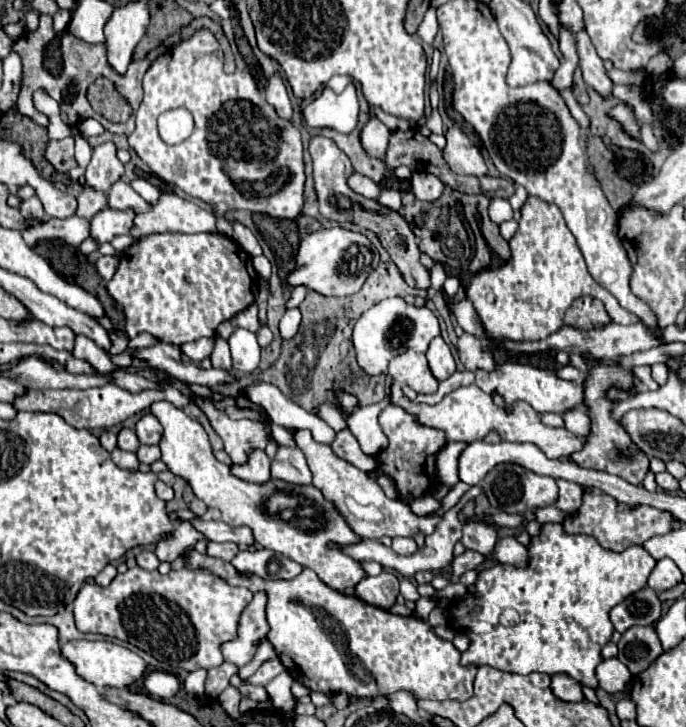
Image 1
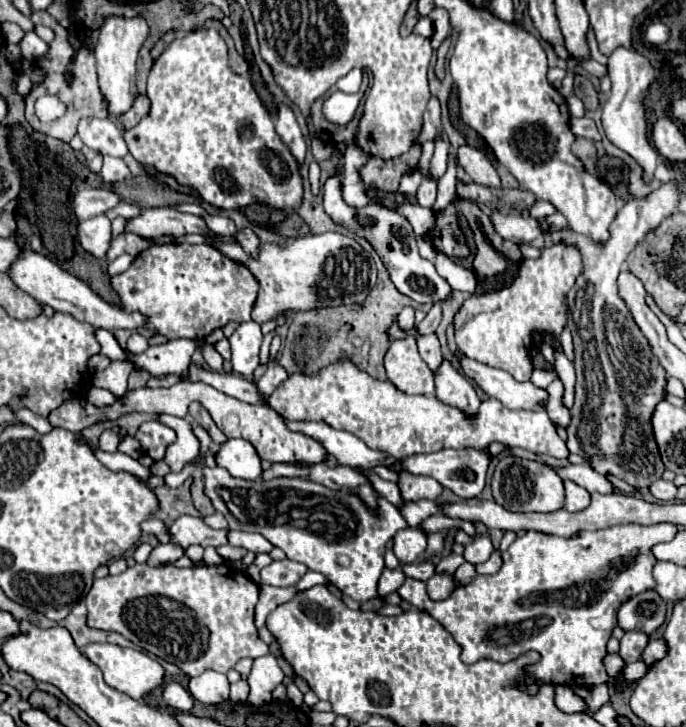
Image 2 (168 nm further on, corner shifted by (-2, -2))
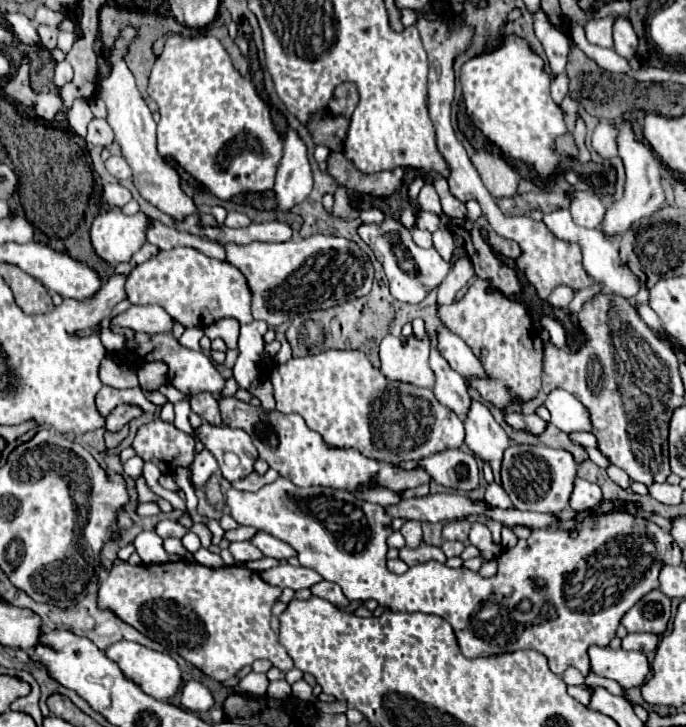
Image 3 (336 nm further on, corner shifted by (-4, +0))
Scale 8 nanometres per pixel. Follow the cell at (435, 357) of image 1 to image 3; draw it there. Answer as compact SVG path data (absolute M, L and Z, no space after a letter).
M472 402L472 408L466 416L466 438L464 442L474 456L488 462L494 472L496 484L500 484L500 464L502 452L510 446L510 438L504 428L494 420L490 410L480 402Z

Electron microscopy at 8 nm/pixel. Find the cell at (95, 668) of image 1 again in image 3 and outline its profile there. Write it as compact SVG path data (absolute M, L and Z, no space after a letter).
M116 642L106 650L106 656L112 658L122 668L122 672L130 680L134 680L146 694L150 694L150 696L154 696L158 700L170 700L178 692L178 688L182 684L180 666L168 653L156 652L156 650L146 648L146 646L138 644L138 642Z

